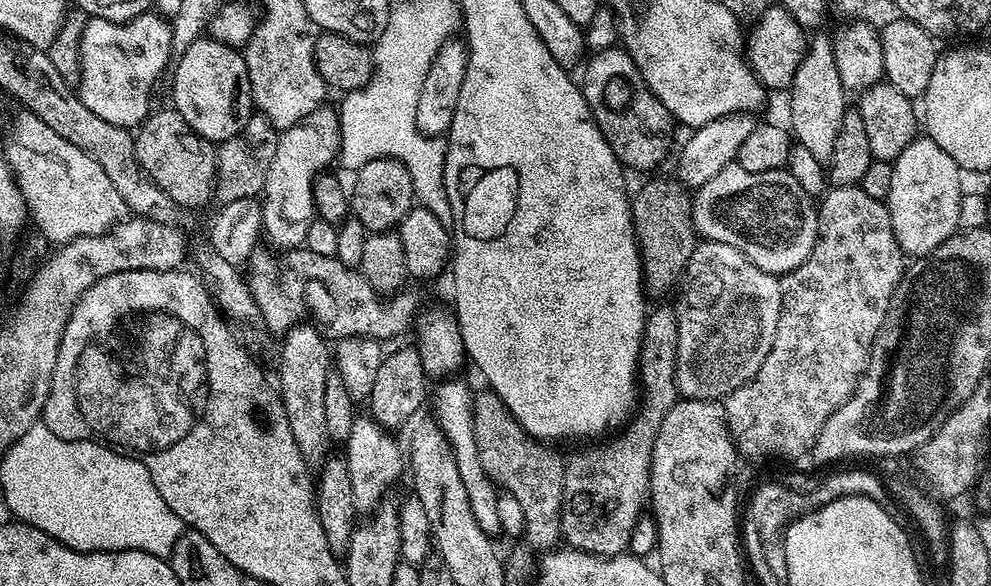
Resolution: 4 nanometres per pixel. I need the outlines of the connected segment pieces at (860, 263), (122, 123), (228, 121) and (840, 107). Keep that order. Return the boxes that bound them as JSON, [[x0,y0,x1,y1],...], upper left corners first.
[[724,184,906,460],[78,10,174,130],[171,38,254,142],[788,36,846,161]]

